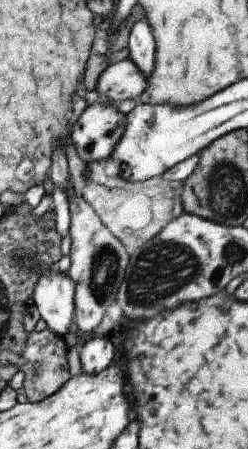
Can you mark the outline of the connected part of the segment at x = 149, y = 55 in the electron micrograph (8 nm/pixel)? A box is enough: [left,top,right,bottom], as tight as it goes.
[127,19,155,79]

